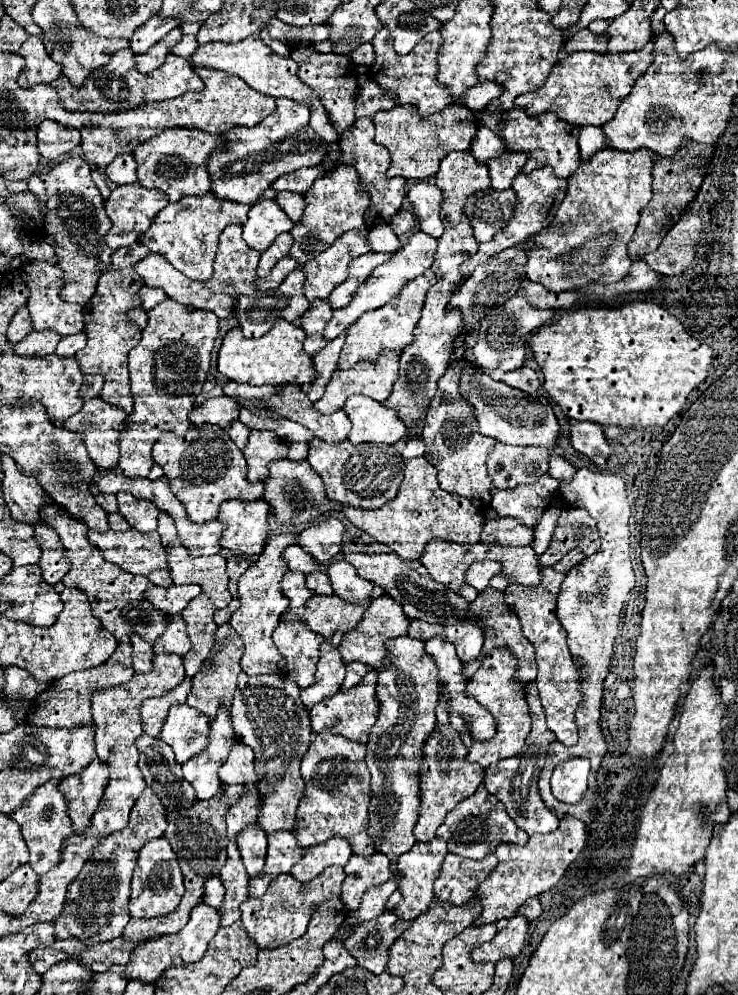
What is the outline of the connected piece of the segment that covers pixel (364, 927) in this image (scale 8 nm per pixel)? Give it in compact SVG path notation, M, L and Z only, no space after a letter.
M392 911L382 913L376 921L364 921L346 941L348 951L358 959L358 965L382 973L388 963L390 945L410 927L413 921L404 921L392 915Z

